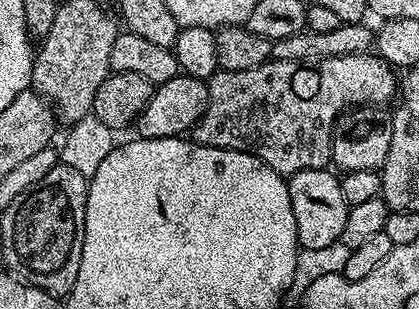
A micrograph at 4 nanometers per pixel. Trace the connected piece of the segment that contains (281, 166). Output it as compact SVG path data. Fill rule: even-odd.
M370 52L341 55L340 57L326 57L324 61L312 65L297 61L276 61L272 59L267 61L264 65L249 67L249 71L229 71L228 69L220 69L218 73L214 73L207 81L209 103L205 107L205 115L201 115L201 119L195 124L189 137L190 140L194 141L197 145L208 145L209 147L217 147L218 149L236 149L242 153L253 155L257 159L261 159L273 171L277 171L281 175L290 175L297 171L305 171L306 169L325 169L332 164L331 134L341 111L346 110L348 107L362 106L364 103L383 103L379 101L389 100L394 93L396 96L397 77L395 81L395 76L397 76L397 73L392 66L388 65L382 57L372 55Z

